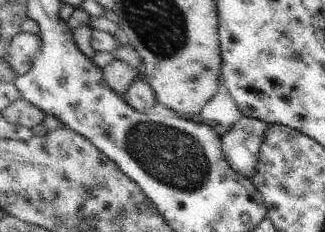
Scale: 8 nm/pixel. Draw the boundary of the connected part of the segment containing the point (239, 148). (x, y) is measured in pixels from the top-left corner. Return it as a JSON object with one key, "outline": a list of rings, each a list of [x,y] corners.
{"outline":[[[241,117],[223,136],[223,152],[231,168],[241,176],[253,178],[259,169],[259,154],[269,124],[256,118]]]}

